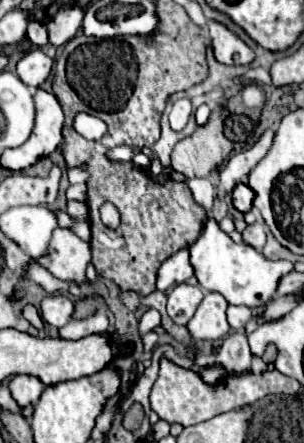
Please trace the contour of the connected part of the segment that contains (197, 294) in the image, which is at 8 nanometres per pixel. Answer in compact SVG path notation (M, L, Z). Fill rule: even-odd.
M177 284L169 292L167 314L171 316L171 320L175 324L187 324L193 318L193 314L195 314L201 300L203 300L203 290L199 286Z

